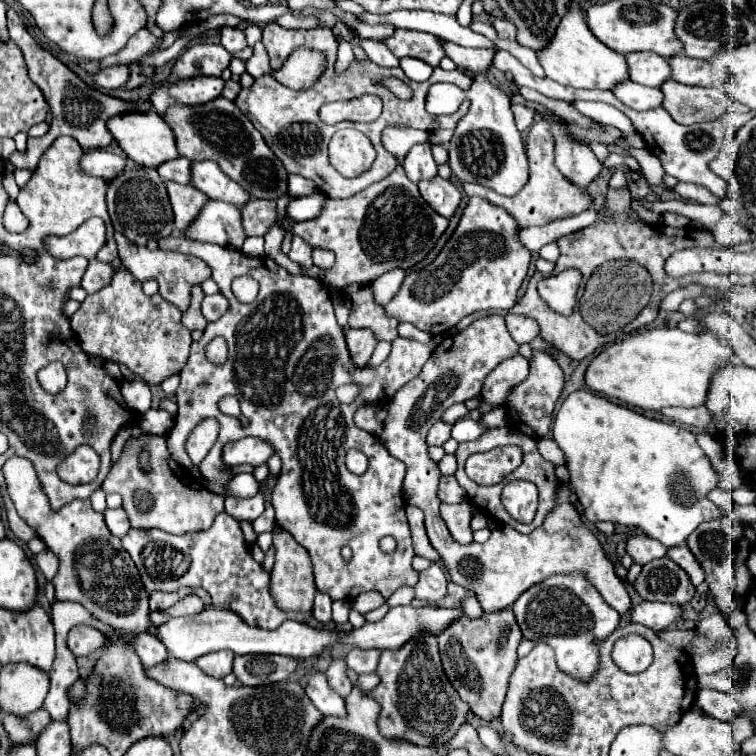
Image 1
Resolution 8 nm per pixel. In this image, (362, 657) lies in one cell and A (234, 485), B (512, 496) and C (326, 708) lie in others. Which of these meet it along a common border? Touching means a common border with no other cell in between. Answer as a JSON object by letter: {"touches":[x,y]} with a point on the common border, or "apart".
{"A":"apart","B":"apart","C":"apart"}

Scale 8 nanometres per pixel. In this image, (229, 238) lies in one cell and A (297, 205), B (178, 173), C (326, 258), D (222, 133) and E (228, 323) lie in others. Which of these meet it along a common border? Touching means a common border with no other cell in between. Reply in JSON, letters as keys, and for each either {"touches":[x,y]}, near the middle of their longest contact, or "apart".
{"A":"apart","B":"apart","C":"apart","D":{"touches":[242,222]},"E":{"touches":[211,242]}}

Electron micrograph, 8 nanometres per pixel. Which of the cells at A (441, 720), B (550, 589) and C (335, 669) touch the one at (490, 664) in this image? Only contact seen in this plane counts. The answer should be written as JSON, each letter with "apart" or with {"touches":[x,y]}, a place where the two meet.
{"A":{"touches":[448,677]},"B":{"touches":[516,621]},"C":"apart"}

